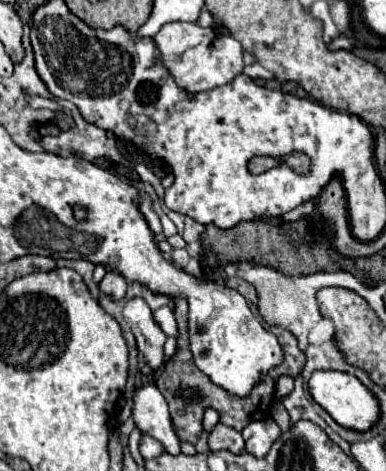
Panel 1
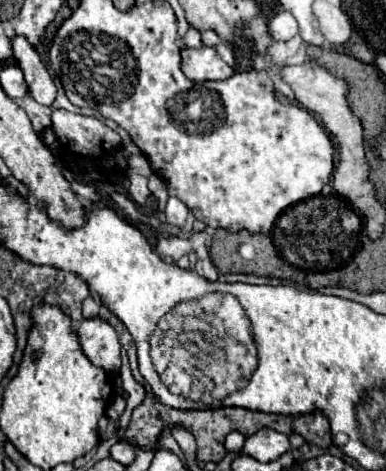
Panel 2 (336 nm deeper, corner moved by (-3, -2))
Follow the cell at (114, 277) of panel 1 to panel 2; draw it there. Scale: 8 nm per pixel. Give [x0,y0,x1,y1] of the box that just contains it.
[76,317,120,375]

